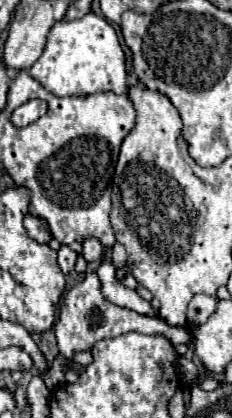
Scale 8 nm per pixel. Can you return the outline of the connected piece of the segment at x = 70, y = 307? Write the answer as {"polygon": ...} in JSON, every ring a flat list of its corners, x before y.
{"polygon":[[86,273,86,277,64,295,60,317,56,323,56,339,58,339,58,349,66,359,72,359,80,351,92,349,92,345,98,343,100,339,118,337,128,331,138,331,144,335,162,335,172,345,182,345,182,343,192,341,192,333,188,327,174,327,174,325,168,325,160,317,146,317,136,311,130,311,130,309,110,303,100,291,100,281,98,281,96,273]]}

